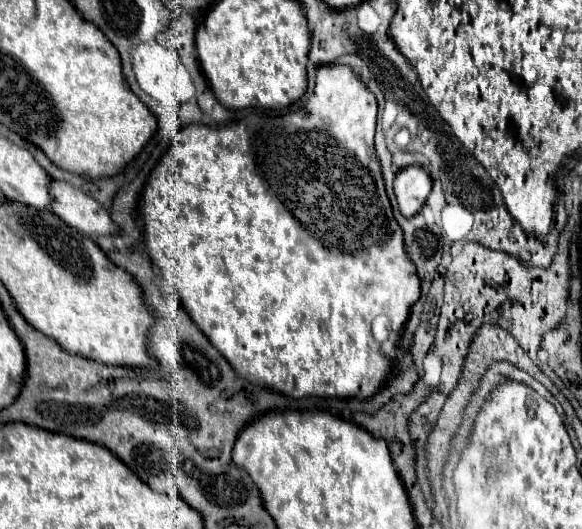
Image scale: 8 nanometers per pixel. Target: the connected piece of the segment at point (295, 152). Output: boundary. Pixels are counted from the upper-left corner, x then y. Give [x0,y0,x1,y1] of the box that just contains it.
[137,65,419,399]

